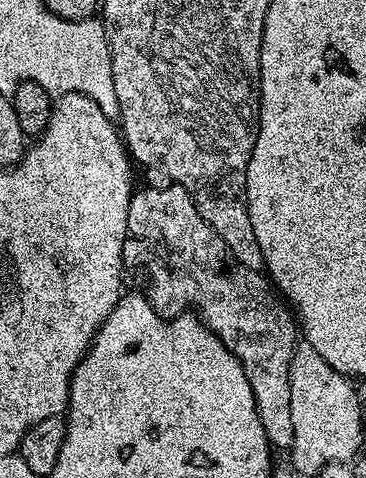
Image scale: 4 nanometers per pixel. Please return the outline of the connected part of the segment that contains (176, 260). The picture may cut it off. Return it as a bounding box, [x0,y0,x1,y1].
[123,182,298,449]

